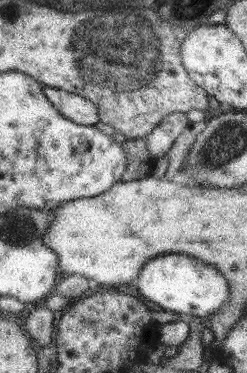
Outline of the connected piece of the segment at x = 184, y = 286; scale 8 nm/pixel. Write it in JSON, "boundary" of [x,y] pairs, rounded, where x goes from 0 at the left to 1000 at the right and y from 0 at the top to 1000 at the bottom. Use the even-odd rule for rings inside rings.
{"boundary":[[[704,678],[607,692],[559,740],[555,775],[668,834],[721,839],[757,855],[866,842],[931,794],[923,753],[874,718],[769,684]]]}

